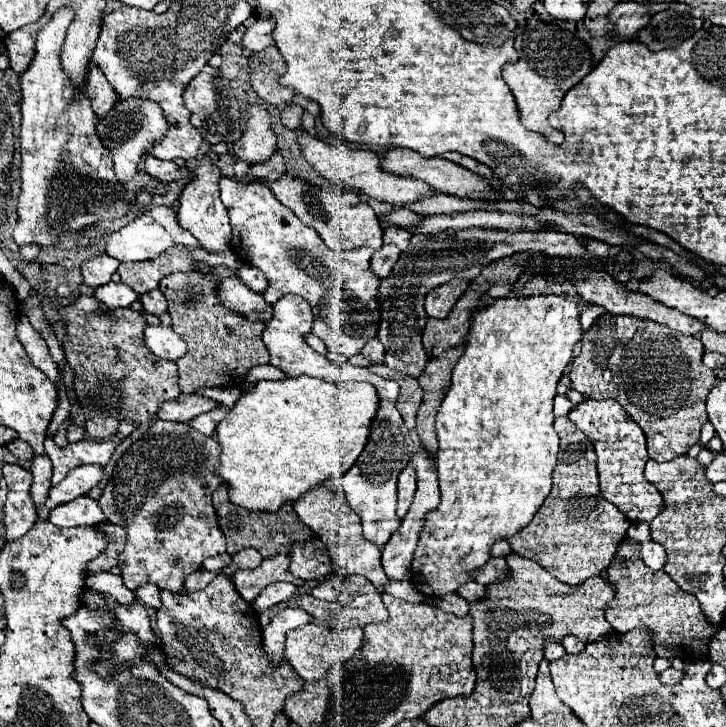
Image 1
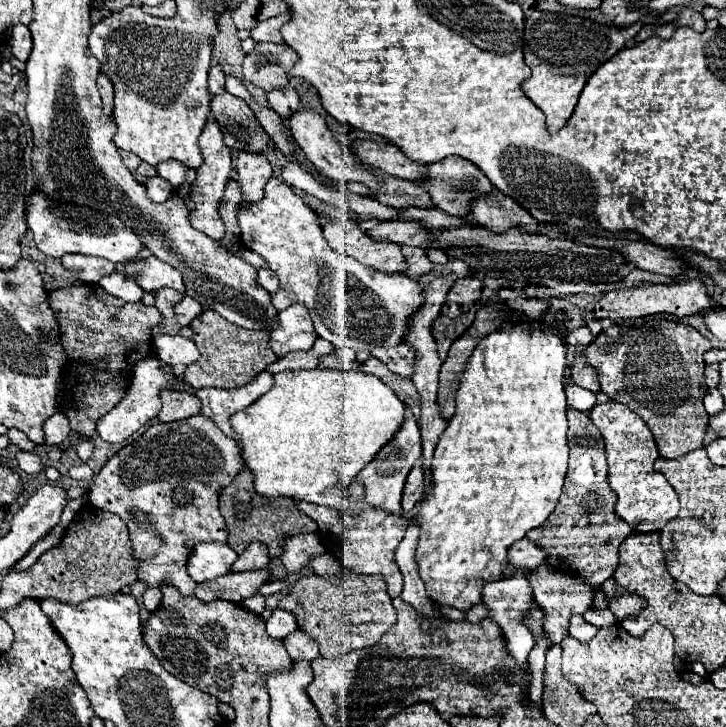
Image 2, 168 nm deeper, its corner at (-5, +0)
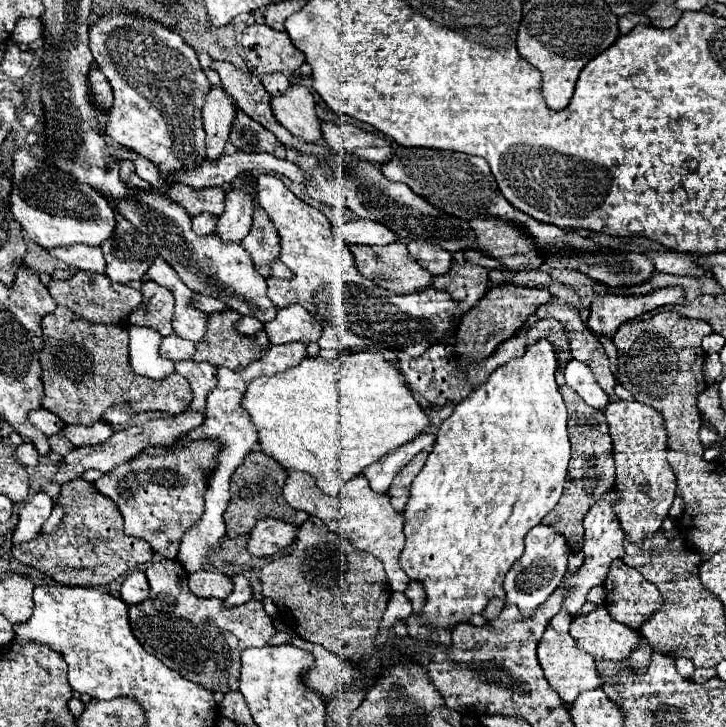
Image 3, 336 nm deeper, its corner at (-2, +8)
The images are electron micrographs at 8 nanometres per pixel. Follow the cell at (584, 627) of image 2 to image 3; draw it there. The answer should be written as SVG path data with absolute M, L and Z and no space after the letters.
M610 488L608 492L604 492L604 496L588 510L588 514L584 516L584 548L582 552L586 554L584 558L584 566L580 568L580 572L576 574L570 574L566 572L562 584L568 586L568 592L566 592L566 598L564 598L564 608L576 616L576 612L584 606L586 602L586 594L590 590L590 586L600 586L604 584L606 580L606 574L608 574L608 568L610 564L616 560L616 558L622 558L624 556L624 546L622 546L622 540L624 540L624 530L620 528L620 522L618 522L618 516L614 512L614 504L618 500L618 492L616 488Z

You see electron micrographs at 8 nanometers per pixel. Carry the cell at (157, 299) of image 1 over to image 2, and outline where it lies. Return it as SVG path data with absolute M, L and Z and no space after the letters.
M183 298L179 304L173 306L173 310L175 310L177 322L179 322L181 326L189 326L191 320L201 314L201 304L195 302L193 298Z

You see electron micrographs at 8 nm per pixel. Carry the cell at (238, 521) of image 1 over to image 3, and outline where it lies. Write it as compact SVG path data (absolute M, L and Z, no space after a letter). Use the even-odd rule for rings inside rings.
M254 450L246 456L246 460L236 468L234 472L234 480L232 480L232 502L224 512L224 524L226 524L226 536L228 538L240 538L240 536L248 536L248 532L254 528L256 520L260 518L278 518L284 522L294 522L294 524L302 524L308 514L306 512L298 512L294 508L290 508L290 504L284 500L282 496L282 486L286 482L286 470L276 464L276 460L272 460L270 456L264 456L264 452ZM262 482L262 484L260 484ZM262 486L260 496L256 496L254 488Z

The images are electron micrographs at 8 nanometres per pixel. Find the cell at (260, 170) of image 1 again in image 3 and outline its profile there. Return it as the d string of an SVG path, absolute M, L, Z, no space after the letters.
M176 184L176 186L170 186L162 194L168 200L180 204L188 212L188 216L198 216L202 212L220 216L225 208L225 190L220 186L192 188L186 184Z

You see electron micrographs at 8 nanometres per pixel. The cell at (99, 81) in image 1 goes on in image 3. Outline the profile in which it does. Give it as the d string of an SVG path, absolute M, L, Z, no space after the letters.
M92 66L88 72L88 90L90 90L90 98L92 102L100 108L100 110L108 110L112 106L112 88L110 82L106 80L106 76Z

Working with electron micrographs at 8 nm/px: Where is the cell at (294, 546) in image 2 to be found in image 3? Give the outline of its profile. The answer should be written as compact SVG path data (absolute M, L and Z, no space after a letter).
M262 518L252 528L246 542L246 550L252 556L272 556L296 540L296 530L298 528L290 522Z

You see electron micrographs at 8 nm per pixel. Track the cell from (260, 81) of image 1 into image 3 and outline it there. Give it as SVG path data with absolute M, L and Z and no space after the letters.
M266 24L246 26L242 32L242 48L258 74L282 72L290 76L304 64L304 54L292 46L288 32L272 30Z

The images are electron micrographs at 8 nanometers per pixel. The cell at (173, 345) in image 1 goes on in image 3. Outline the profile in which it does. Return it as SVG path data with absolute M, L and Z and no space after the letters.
M176 334L162 338L162 344L160 344L162 358L168 358L172 362L180 362L180 360L190 360L194 356L194 352L196 352L194 342L190 342L190 340L184 340Z

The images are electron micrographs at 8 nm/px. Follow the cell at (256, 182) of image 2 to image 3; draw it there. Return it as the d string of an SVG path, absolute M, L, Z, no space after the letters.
M248 174L240 192L226 192L226 210L218 218L214 234L226 244L240 244L252 226L252 176Z

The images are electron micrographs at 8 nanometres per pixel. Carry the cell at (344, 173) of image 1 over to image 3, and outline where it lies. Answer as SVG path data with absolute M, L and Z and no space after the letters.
M294 84L284 94L270 98L274 118L292 134L304 142L316 142L322 138L320 120L314 110L312 94L306 86Z

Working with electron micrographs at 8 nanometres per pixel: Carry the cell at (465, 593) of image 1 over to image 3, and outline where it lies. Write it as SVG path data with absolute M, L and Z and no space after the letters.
M538 524L526 534L526 550L522 558L510 568L510 572L504 578L504 590L506 590L506 604L516 604L520 612L532 614L562 582L568 556L570 556L568 542L562 534L558 534L552 526Z

